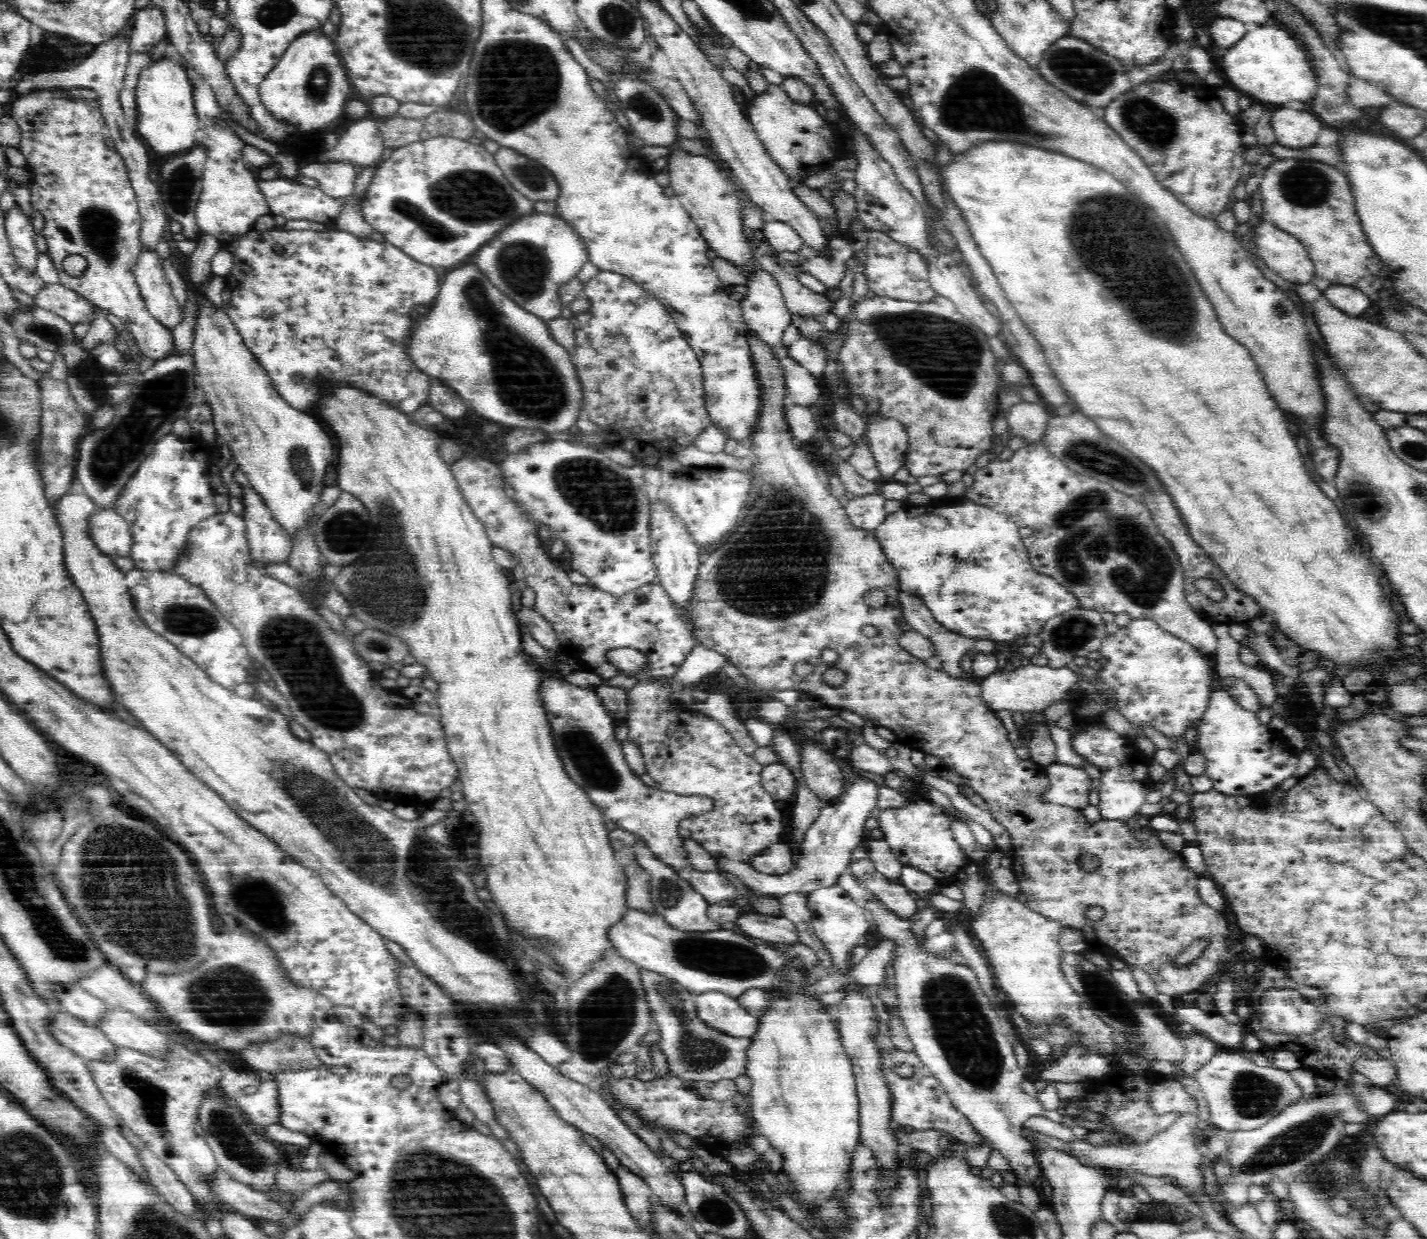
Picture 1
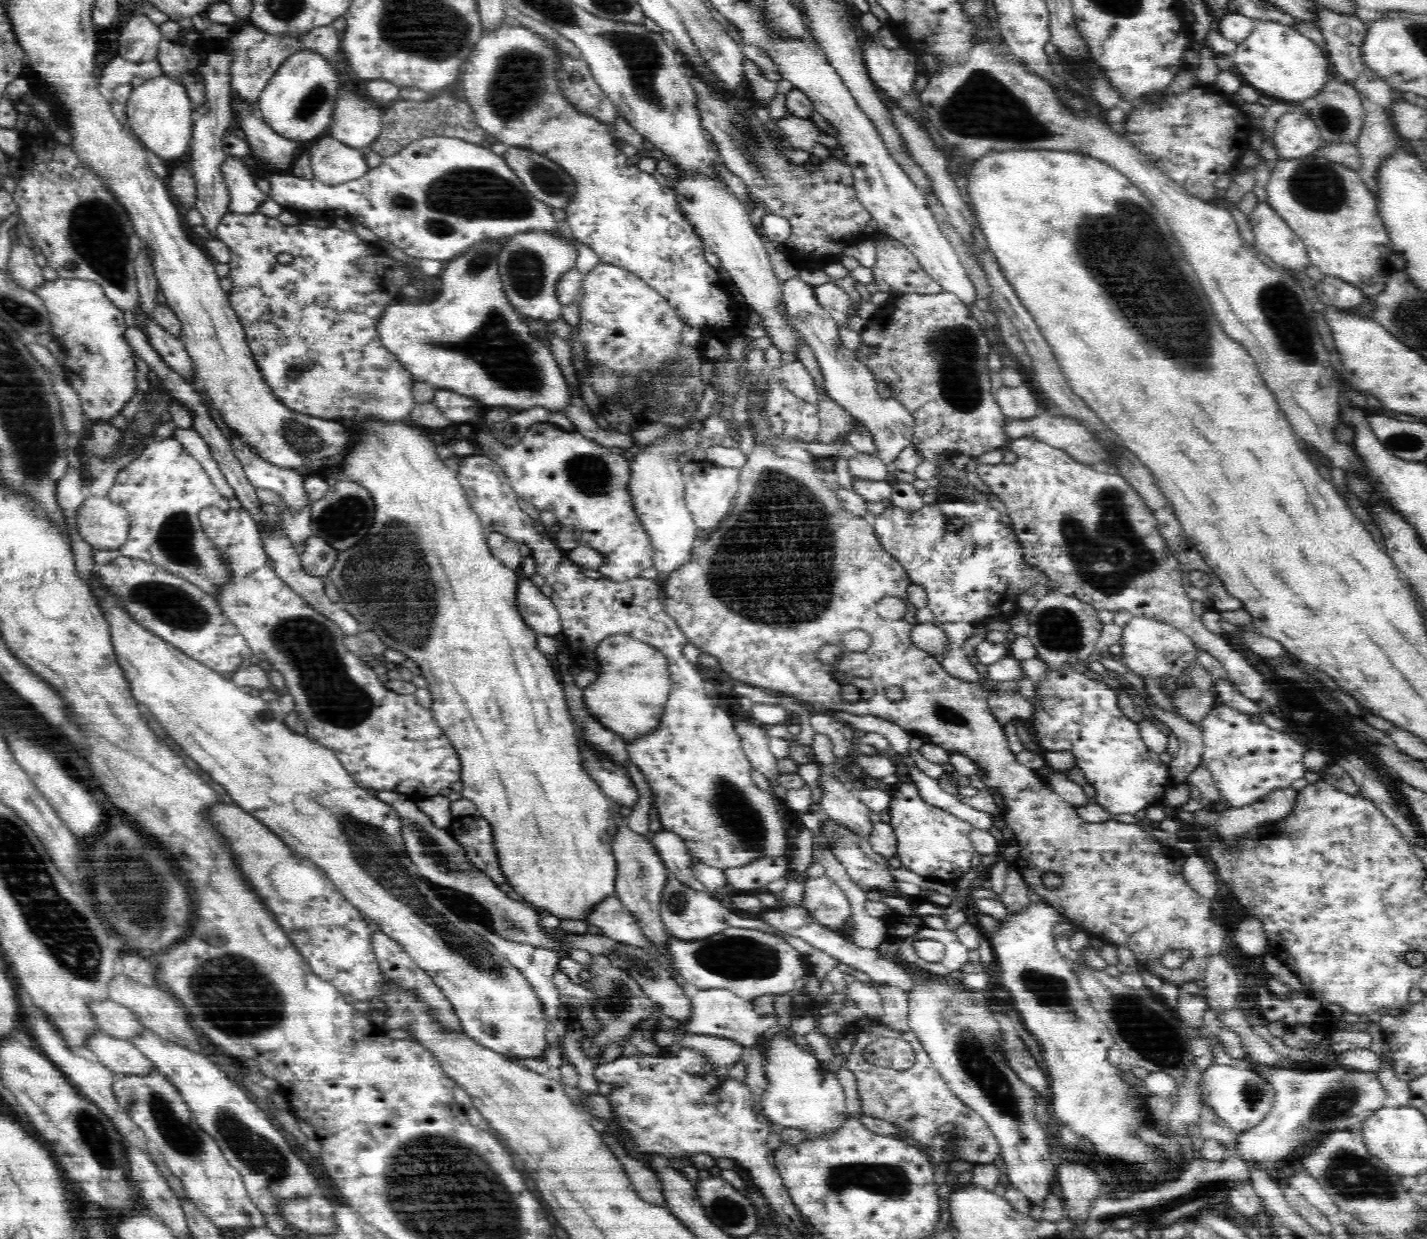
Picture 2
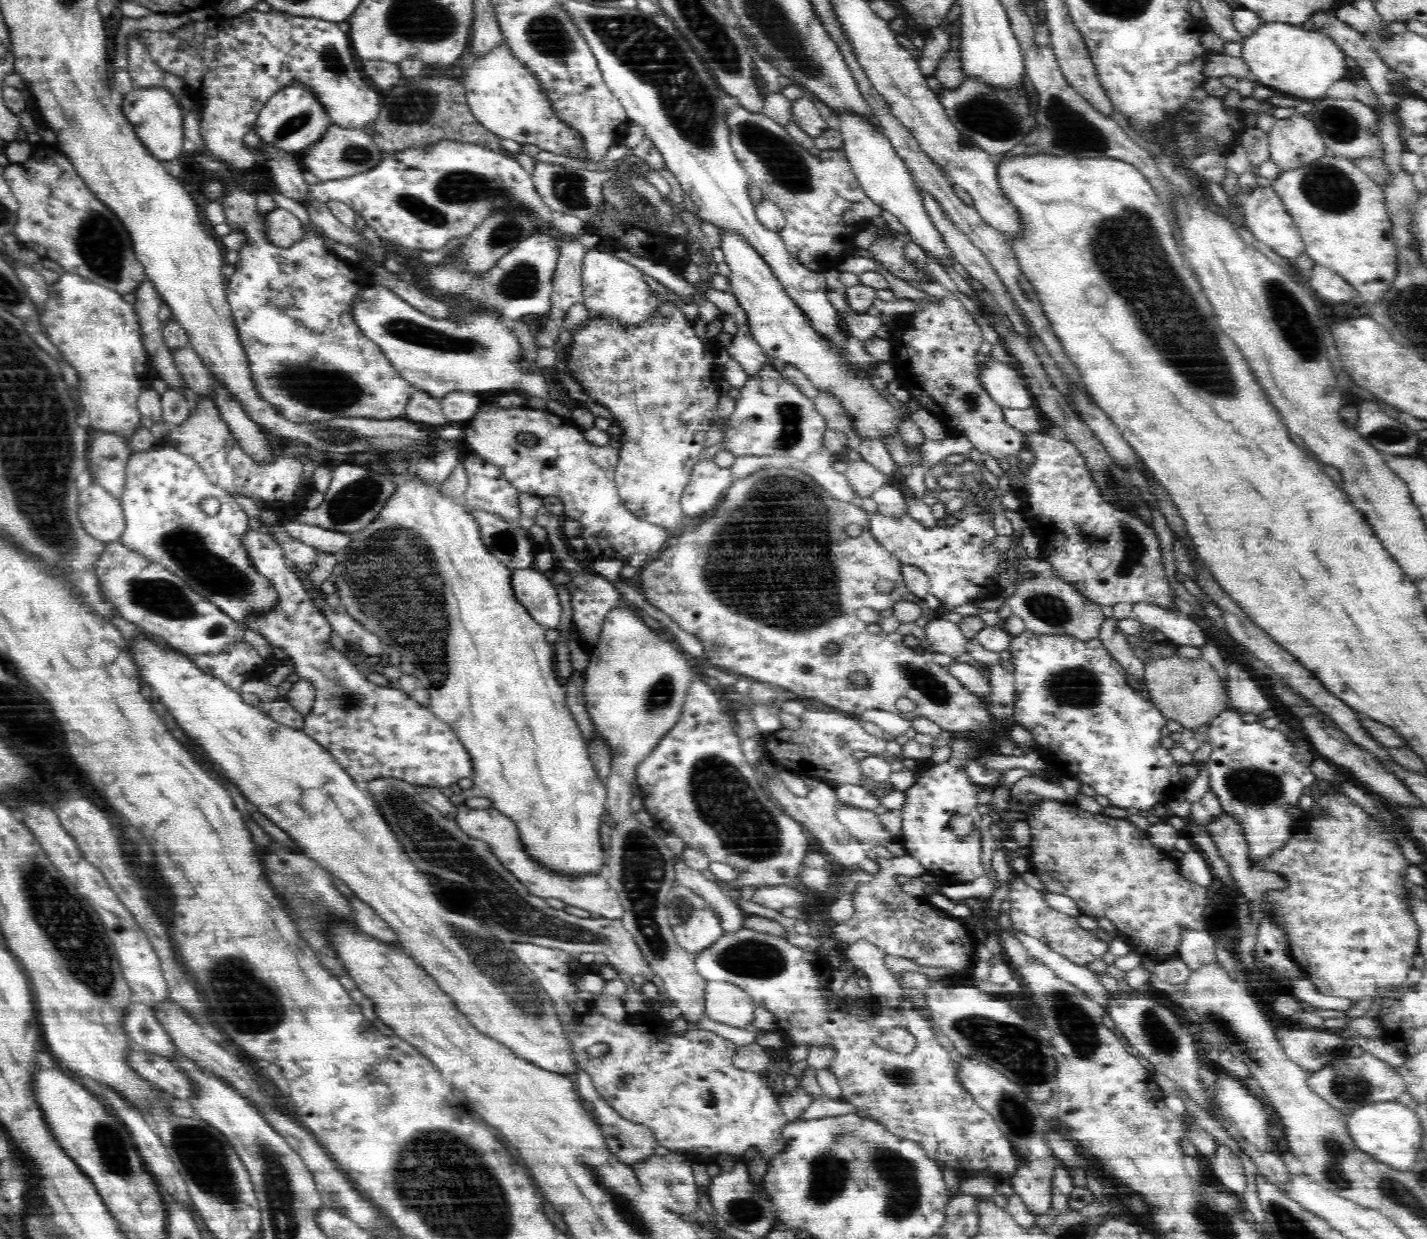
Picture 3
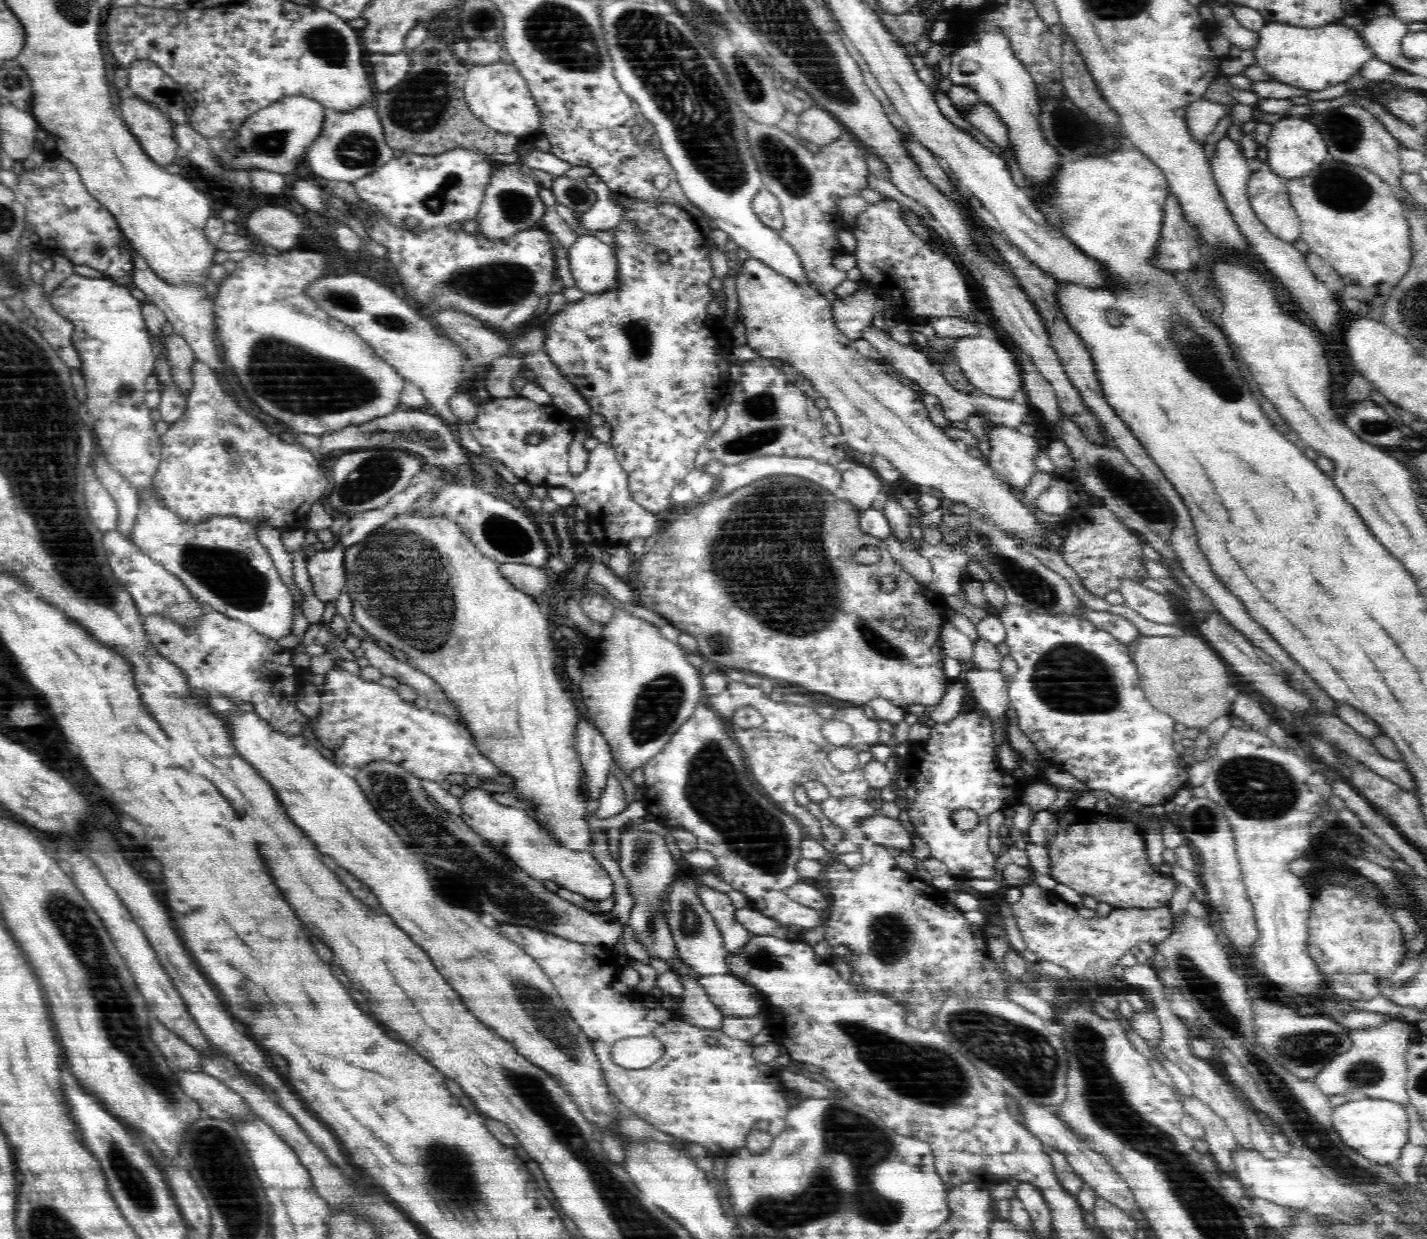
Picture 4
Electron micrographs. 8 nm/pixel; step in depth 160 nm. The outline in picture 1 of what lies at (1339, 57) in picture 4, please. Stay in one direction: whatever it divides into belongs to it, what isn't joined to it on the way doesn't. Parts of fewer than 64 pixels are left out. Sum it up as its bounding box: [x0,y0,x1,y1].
[1210,17,1319,104]

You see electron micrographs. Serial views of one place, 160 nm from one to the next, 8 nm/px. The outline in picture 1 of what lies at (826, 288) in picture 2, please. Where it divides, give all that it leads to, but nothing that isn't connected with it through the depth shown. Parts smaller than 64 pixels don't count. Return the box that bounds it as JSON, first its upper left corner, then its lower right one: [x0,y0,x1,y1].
[779,276,833,318]

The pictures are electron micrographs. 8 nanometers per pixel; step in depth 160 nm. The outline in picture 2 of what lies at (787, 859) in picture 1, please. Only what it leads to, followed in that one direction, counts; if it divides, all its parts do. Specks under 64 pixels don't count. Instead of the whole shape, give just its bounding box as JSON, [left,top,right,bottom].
[724,859,791,891]

